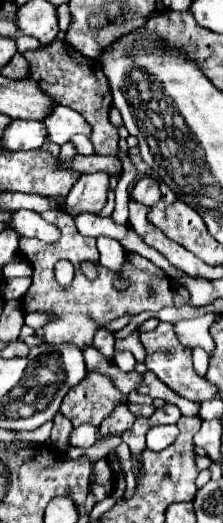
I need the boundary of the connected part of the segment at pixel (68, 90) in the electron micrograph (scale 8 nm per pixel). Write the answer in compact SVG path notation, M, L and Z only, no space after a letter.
M55 39L47 47L39 47L35 51L25 51L25 59L31 65L31 79L35 79L45 93L49 93L57 103L67 105L75 111L79 111L85 121L91 125L91 141L97 155L115 155L119 151L119 133L117 127L109 121L109 109L113 105L111 101L111 89L107 83L107 77L103 75L101 61L87 59L79 51L75 51L67 41Z

